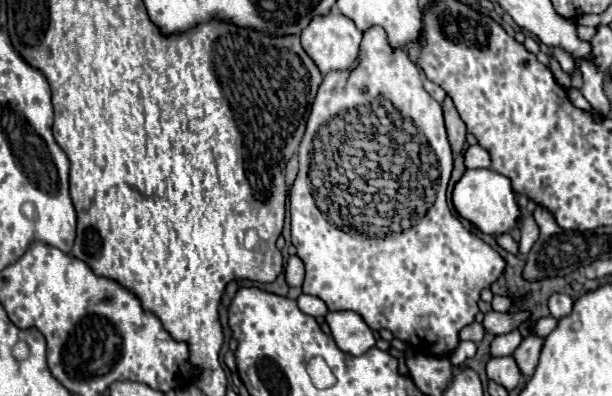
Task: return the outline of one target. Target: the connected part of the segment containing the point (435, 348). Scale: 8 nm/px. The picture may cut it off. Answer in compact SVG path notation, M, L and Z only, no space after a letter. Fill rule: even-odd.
M372 26L372 28L368 28L368 30L364 32L364 38L362 38L362 42L360 42L360 62L362 62L362 64L358 64L358 68L354 68L354 70L334 70L334 72L328 72L328 74L324 76L324 80L322 80L322 84L320 84L320 88L318 88L318 94L316 94L316 100L314 100L314 104L312 104L312 112L310 112L310 118L308 118L306 134L304 134L304 138L302 138L302 142L300 142L300 150L298 150L300 170L298 170L298 178L296 178L296 182L294 182L292 190L290 190L290 212L292 212L292 244L296 246L298 256L300 256L300 260L302 260L302 262L304 262L304 266L306 266L306 278L304 278L302 290L304 290L306 294L312 294L312 296L322 298L322 300L328 304L330 312L338 312L338 310L352 310L352 312L360 314L360 316L362 316L362 320L364 320L364 322L366 322L372 330L384 330L384 328L386 328L386 330L390 330L396 338L400 338L402 342L406 342L406 344L408 344L414 352L420 352L420 354L434 354L434 356L450 356L450 354L454 352L454 348L458 346L458 342L460 342L458 332L460 332L464 326L468 326L470 322L474 322L474 316L478 314L480 290L482 290L482 288L488 288L488 286L490 286L496 278L500 278L500 276L502 276L506 262L504 262L504 258L502 258L502 256L500 256L494 248L490 248L486 242L482 242L482 240L480 240L478 236L474 236L470 230L466 230L466 228L460 224L460 220L452 214L452 210L450 210L450 206L448 206L448 202L446 202L446 186L448 186L450 172L452 172L452 150L450 150L450 144L448 144L448 138L446 138L446 128L444 128L442 108L440 108L440 104L438 104L438 102L436 102L436 100L434 100L434 98L432 98L432 96L424 90L418 66L416 66L416 64L408 58L408 54L406 54L404 50L400 50L400 48L392 48L392 46L388 44L386 32L384 32L380 26ZM352 83L355 85L362 83L360 86L354 86L354 88L362 88L362 90L360 90L360 94L350 92L348 84Z

